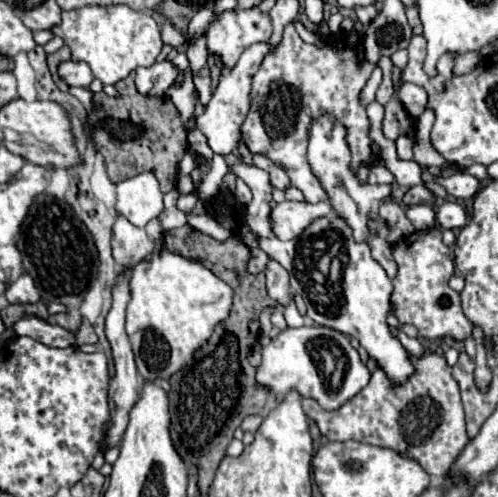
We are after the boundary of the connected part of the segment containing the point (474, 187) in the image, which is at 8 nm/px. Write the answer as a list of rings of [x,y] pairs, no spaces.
[[[422,172],[422,178],[424,182],[432,182],[432,180],[438,180],[446,192],[452,196],[452,198],[458,198],[458,200],[466,200],[466,198],[472,198],[478,190],[480,190],[480,182],[470,176],[470,174],[456,174],[456,176],[450,176],[450,178],[434,178],[426,172]]]

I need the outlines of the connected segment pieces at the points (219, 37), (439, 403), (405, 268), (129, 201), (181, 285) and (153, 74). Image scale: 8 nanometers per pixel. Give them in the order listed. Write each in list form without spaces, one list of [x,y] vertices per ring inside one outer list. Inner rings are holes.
[[[254,6],[254,8],[250,8],[250,10],[234,8],[234,10],[222,12],[220,16],[216,16],[216,18],[208,24],[208,28],[206,28],[206,48],[208,48],[208,54],[220,56],[226,68],[232,68],[232,66],[238,62],[240,54],[242,54],[250,44],[268,42],[270,36],[272,36],[272,22],[270,22],[268,12],[262,12],[258,6]]]
[[[426,352],[424,358],[412,358],[416,366],[416,374],[410,376],[410,380],[402,386],[392,386],[384,372],[376,368],[372,374],[368,386],[356,394],[348,404],[344,404],[340,410],[334,412],[324,412],[312,398],[302,400],[304,414],[316,422],[320,428],[322,436],[326,436],[330,442],[342,442],[342,440],[356,440],[372,446],[382,446],[382,448],[392,448],[398,454],[406,458],[414,458],[420,462],[420,466],[432,476],[432,478],[442,478],[444,474],[450,472],[454,460],[462,452],[462,448],[468,444],[466,428],[464,428],[464,410],[460,402],[460,388],[458,382],[452,378],[452,368],[446,364],[444,356],[436,356],[434,352]]]
[[[438,228],[414,232],[392,246],[392,256],[398,264],[396,278],[392,280],[392,306],[398,322],[416,326],[418,334],[430,340],[450,336],[452,340],[464,342],[470,338],[474,324],[462,312],[460,294],[448,286],[450,276],[454,274],[454,262],[450,248],[442,242],[442,232]]]
[[[144,172],[134,178],[118,182],[116,192],[116,210],[138,228],[144,228],[152,218],[160,216],[160,212],[164,210],[164,194],[152,172]]]
[[[158,242],[150,260],[134,268],[130,280],[132,300],[126,310],[126,332],[132,342],[138,374],[146,382],[168,382],[182,364],[210,340],[214,328],[232,308],[232,288],[216,278],[198,260],[182,258]]]
[[[156,62],[150,68],[136,70],[136,88],[144,96],[164,96],[176,78],[172,62]]]

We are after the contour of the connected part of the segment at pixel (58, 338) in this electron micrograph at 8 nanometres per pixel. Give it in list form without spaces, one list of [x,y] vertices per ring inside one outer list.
[[[36,316],[30,318],[22,318],[18,320],[14,326],[16,336],[30,336],[50,348],[68,348],[68,346],[76,346],[76,336],[60,326],[52,326]]]

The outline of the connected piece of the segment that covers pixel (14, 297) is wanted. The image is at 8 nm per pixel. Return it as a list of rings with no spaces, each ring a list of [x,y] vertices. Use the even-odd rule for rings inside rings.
[[[22,274],[16,282],[8,284],[6,300],[10,304],[36,304],[38,300],[42,300],[42,294],[34,286],[34,280],[28,274]]]

